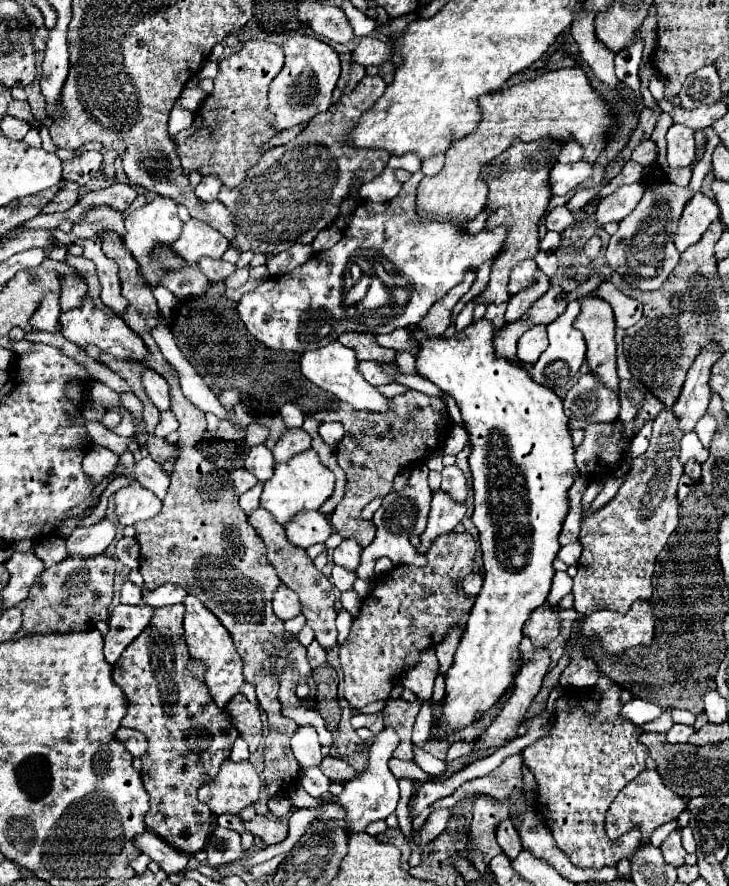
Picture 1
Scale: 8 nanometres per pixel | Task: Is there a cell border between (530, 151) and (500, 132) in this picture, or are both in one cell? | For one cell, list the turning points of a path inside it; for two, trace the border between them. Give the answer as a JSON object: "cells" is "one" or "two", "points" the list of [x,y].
{"cells":"two","points":[[492,160],[505,152],[505,150],[508,150],[515,140],[521,139],[523,142],[532,142],[546,137],[555,139]]}

